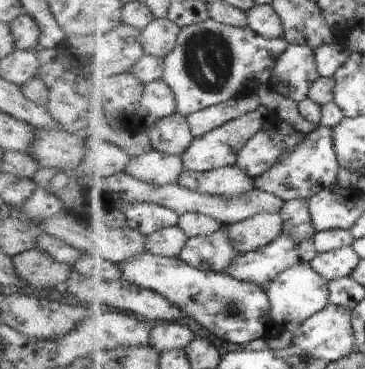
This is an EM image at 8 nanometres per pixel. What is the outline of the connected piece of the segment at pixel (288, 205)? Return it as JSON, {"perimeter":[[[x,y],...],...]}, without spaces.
{"perimeter":[[[309,198],[295,199],[285,202],[281,207],[281,218],[284,220],[284,233],[293,237],[297,243],[303,239],[314,239],[316,232],[309,230],[312,222],[309,212]]]}

